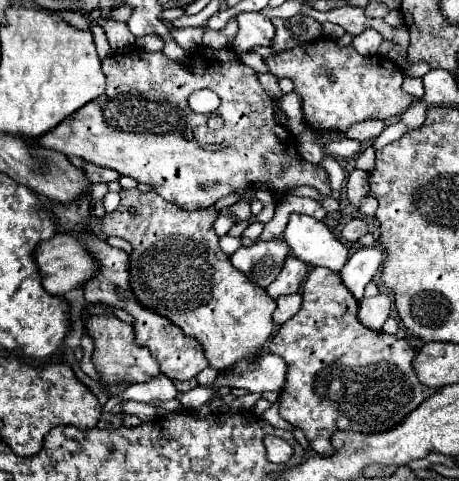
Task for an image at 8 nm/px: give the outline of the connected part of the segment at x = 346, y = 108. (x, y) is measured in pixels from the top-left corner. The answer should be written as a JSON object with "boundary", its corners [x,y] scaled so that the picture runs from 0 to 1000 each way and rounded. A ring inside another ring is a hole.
{"boundary":[[[710,77],[693,81],[688,89],[662,94],[662,98],[641,98],[627,110],[593,114],[580,123],[580,135],[588,139],[588,152],[597,152],[601,160],[632,160],[641,168],[645,193],[658,193],[658,210],[662,210],[658,222],[662,222],[667,256],[684,272],[758,272],[771,256],[797,252],[797,247],[837,247],[841,252],[858,239],[880,235],[898,218],[898,198],[876,189],[880,152],[863,131],[854,131],[850,123],[841,123],[832,114],[789,119],[763,94],[749,102],[736,102],[732,89]],[[710,148],[723,148],[723,156],[728,156],[723,168],[710,160]]]}

